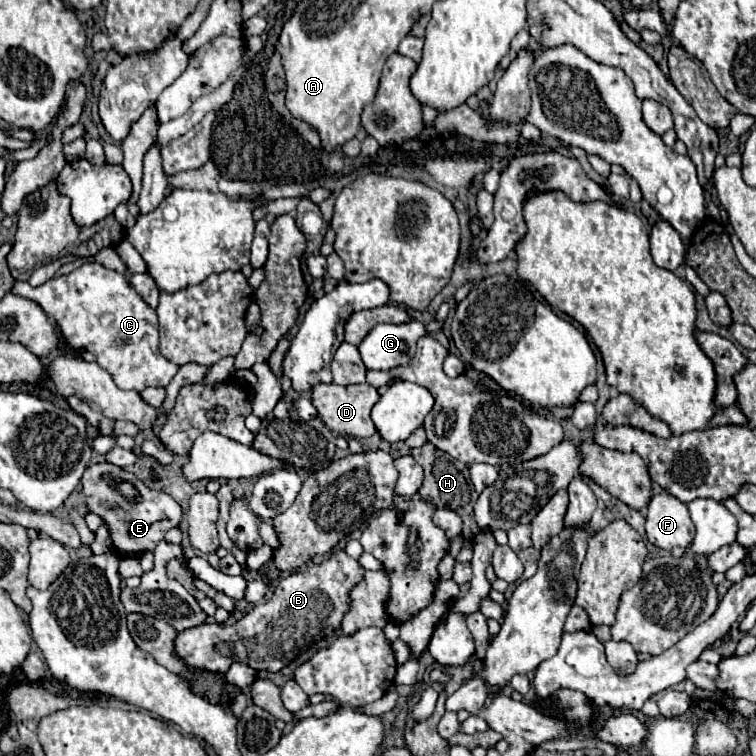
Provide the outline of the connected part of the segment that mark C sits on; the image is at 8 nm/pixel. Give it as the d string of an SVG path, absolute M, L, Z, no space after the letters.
M84 263L76 271L50 279L40 287L16 281L12 291L26 299L36 299L46 315L56 321L68 345L92 351L100 367L112 375L120 389L140 393L146 387L166 387L180 369L176 363L160 355L156 311L130 289L126 275L106 269L100 263Z

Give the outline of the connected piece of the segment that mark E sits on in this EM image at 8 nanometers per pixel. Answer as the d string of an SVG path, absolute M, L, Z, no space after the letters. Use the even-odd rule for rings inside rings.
M106 461L88 467L86 473L84 473L84 477L82 477L82 485L84 485L88 509L90 509L92 513L96 513L96 515L108 525L110 539L112 539L116 551L120 551L120 553L130 555L130 553L152 551L152 549L158 545L158 541L162 541L164 533L170 531L172 527L178 527L178 523L180 523L182 509L180 509L180 505L178 505L170 495L146 487L146 485L144 485L140 479L136 479L132 473L126 473L126 471L118 469L116 465L106 463ZM104 475L118 477L118 481L130 481L130 483L138 489L140 501L138 501L138 503L130 503L130 501L124 501L124 499L122 499L122 501L118 503L118 491L104 479Z

